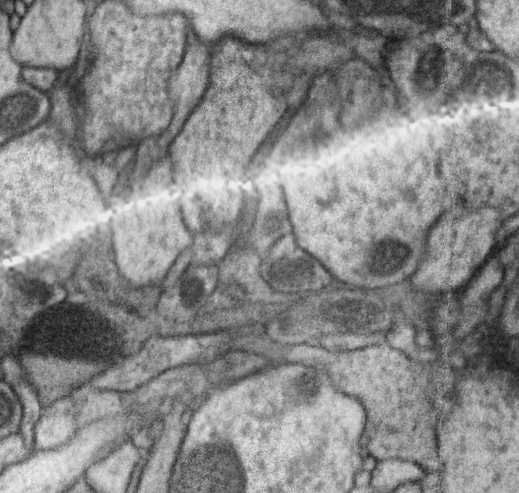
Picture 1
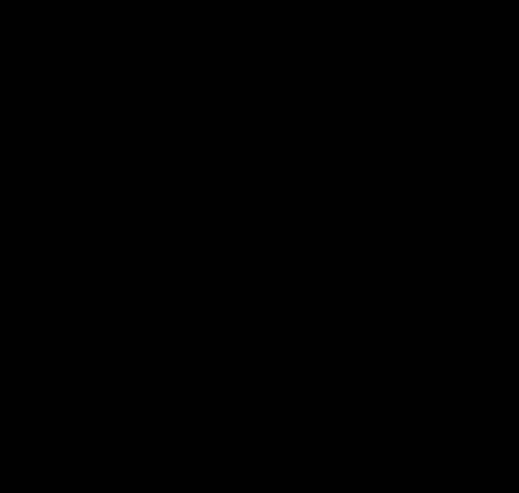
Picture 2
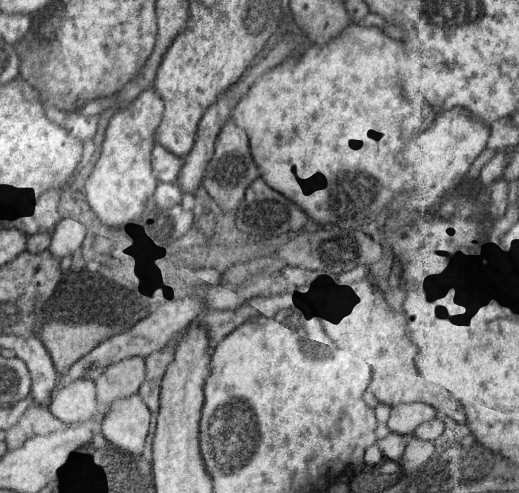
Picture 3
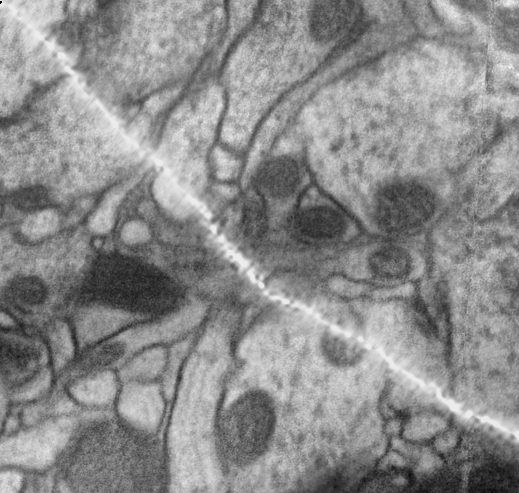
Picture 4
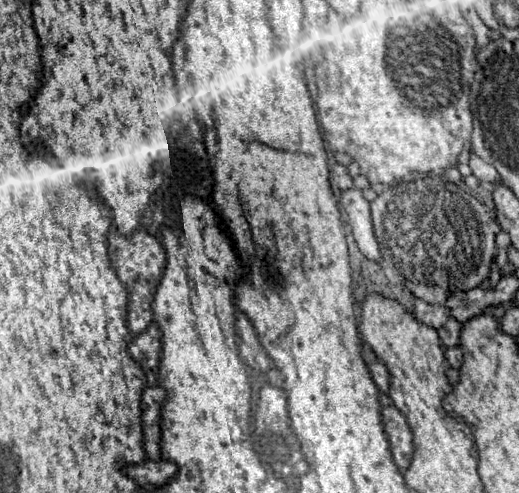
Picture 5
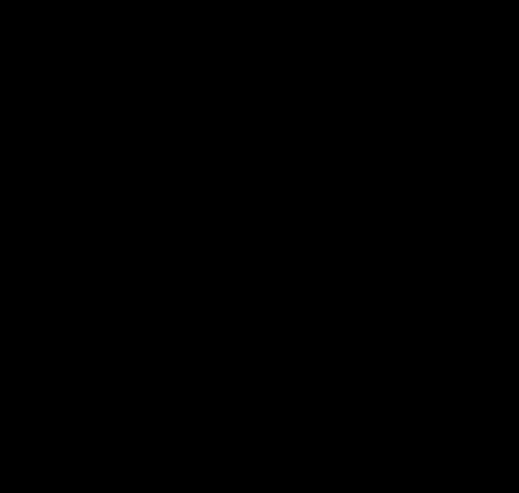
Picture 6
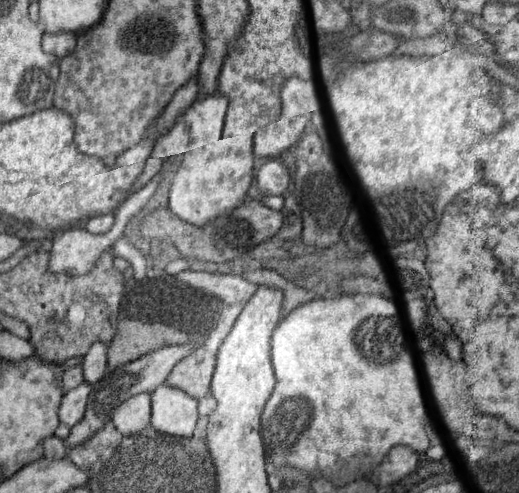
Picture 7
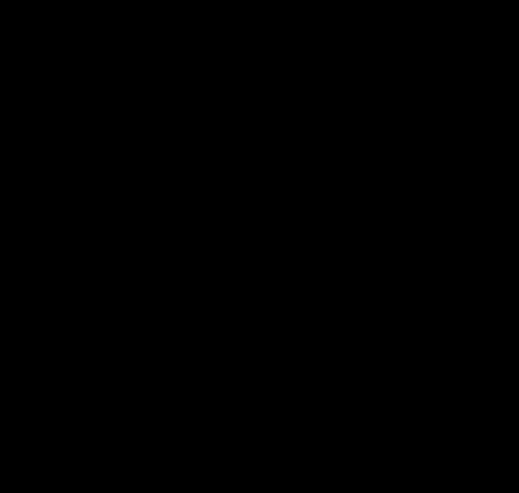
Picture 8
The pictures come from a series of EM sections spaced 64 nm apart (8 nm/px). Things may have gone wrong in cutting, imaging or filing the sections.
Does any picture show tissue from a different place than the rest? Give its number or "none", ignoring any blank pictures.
5

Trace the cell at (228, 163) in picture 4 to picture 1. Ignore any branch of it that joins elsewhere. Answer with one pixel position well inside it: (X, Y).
(191, 211)

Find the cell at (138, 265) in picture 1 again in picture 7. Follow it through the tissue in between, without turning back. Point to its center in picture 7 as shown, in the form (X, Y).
(218, 168)

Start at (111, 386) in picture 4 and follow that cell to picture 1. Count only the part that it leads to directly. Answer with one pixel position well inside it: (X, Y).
(56, 426)

